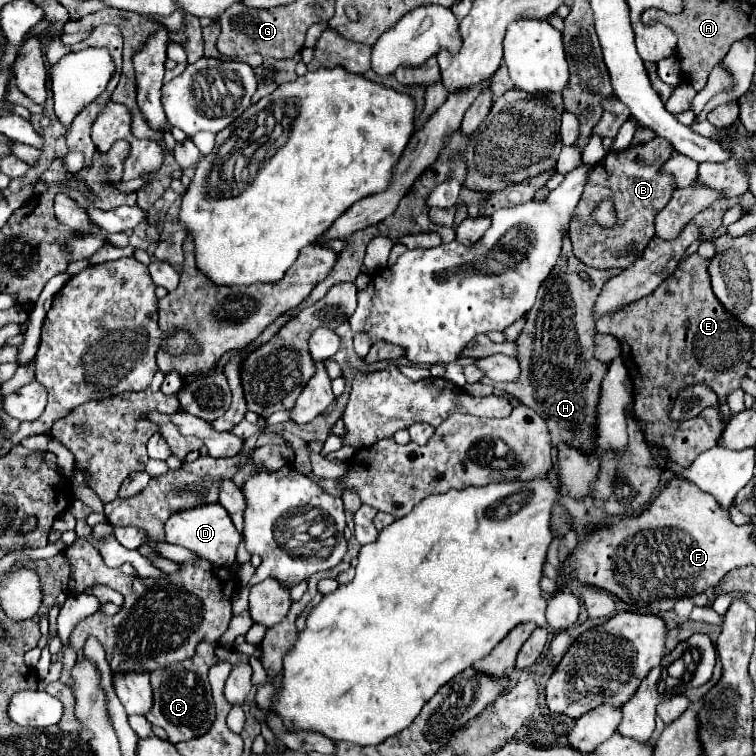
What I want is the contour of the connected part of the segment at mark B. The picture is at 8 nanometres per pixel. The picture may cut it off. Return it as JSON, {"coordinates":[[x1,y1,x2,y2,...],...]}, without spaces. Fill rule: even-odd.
{"coordinates":[[655,137,649,143,627,147,618,153,610,152,597,165,593,165,569,229,573,255,581,263,593,269,627,269,643,255,649,241,655,237,655,215,669,203,673,191,677,189,675,181,661,173,661,167,671,159,671,153,671,143,663,137],[605,199,611,199,617,209,617,223,613,227,597,225,591,215,593,209]]}

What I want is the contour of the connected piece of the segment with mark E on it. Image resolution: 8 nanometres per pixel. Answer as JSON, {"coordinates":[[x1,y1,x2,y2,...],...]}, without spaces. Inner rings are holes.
{"coordinates":[[693,253,687,261,679,263,679,267,671,273,671,277,667,277,651,295,637,299,631,305,625,305,625,309,621,309,617,313,599,317,599,321,597,321,597,333,609,333,609,335,617,337,621,343,621,357,627,365,631,381,633,381,635,411,637,411,637,417,641,419,641,425,645,427,645,437,647,437,649,445,655,449,665,447,669,451,669,455,675,459,675,463,679,463,681,467,691,465,691,461,695,461,695,457,699,453,703,453,715,445,719,433,723,431,723,421,715,407,709,407,701,415,697,415,689,421,683,421,683,423,671,421,669,411,673,407,673,399,677,397,677,393,683,387,687,387,695,381,703,381,705,385,715,389,715,393,723,401,729,391,739,389,739,379,747,375,749,365,743,359,751,359,751,355,749,355,751,353,749,351,751,333,743,331,743,325,739,325,739,321,731,321,731,315,723,311,719,301,715,301,715,295,713,295,713,289,709,283,707,265,709,265,707,259]]}

